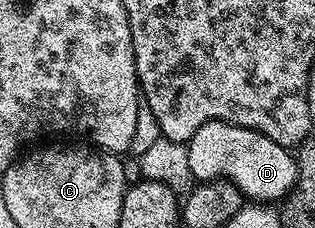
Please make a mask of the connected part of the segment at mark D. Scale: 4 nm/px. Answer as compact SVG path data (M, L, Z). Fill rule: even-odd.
M207 120L197 134L186 143L189 170L192 174L215 172L211 174L231 174L243 172L241 187L244 197L255 202L282 201L295 185L299 173L296 157L288 149L273 142L265 134L230 124L224 120Z

